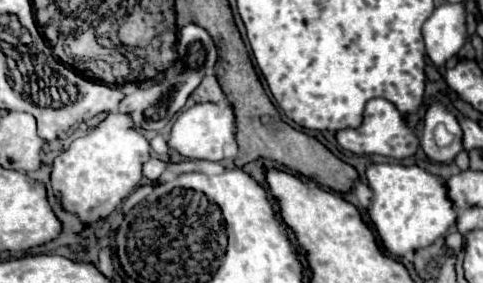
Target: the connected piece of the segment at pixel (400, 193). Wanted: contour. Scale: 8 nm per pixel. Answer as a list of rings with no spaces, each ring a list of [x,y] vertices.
[[[373,164],[367,168],[367,180],[375,194],[369,216],[385,248],[393,256],[403,256],[409,250],[427,248],[439,236],[445,236],[451,226],[455,226],[457,210],[449,198],[445,178],[429,174],[419,166]]]

